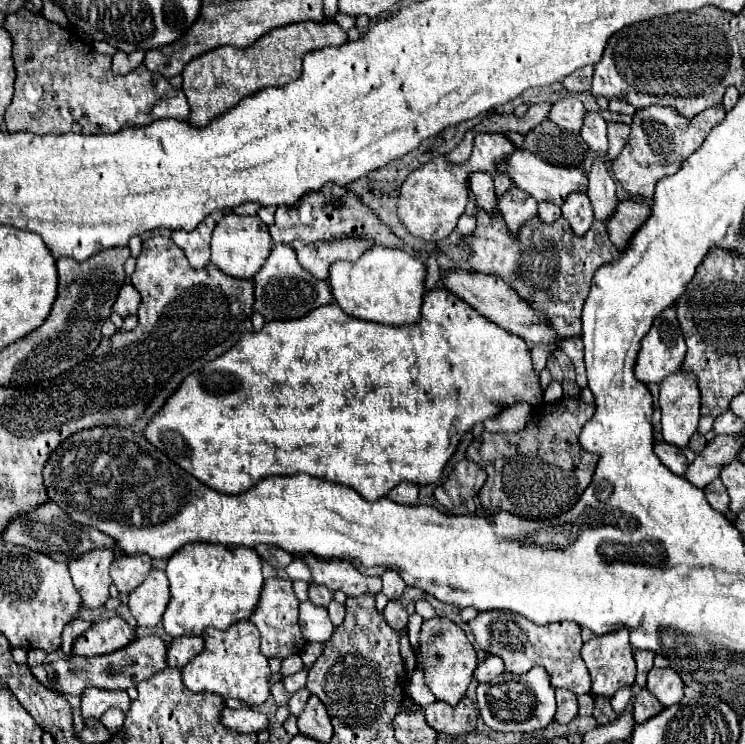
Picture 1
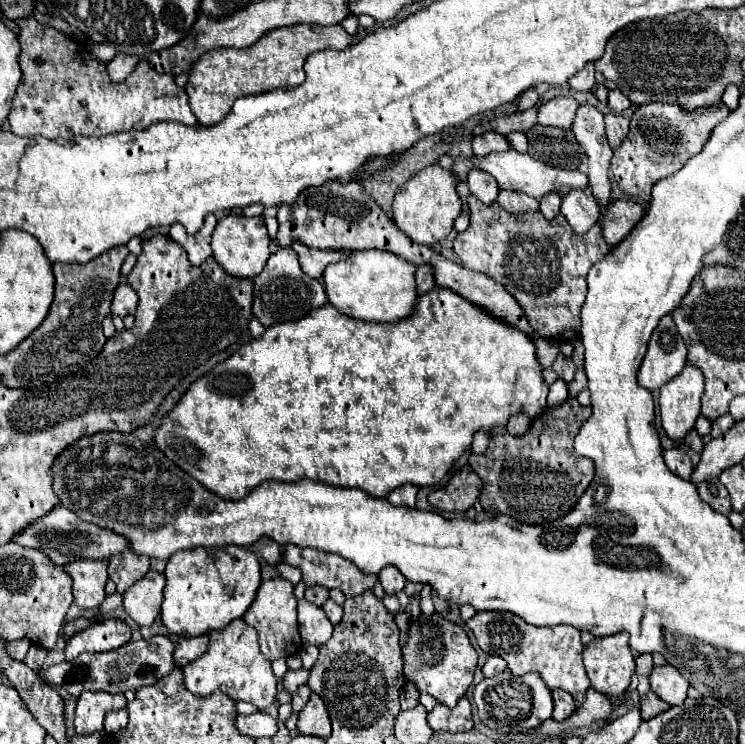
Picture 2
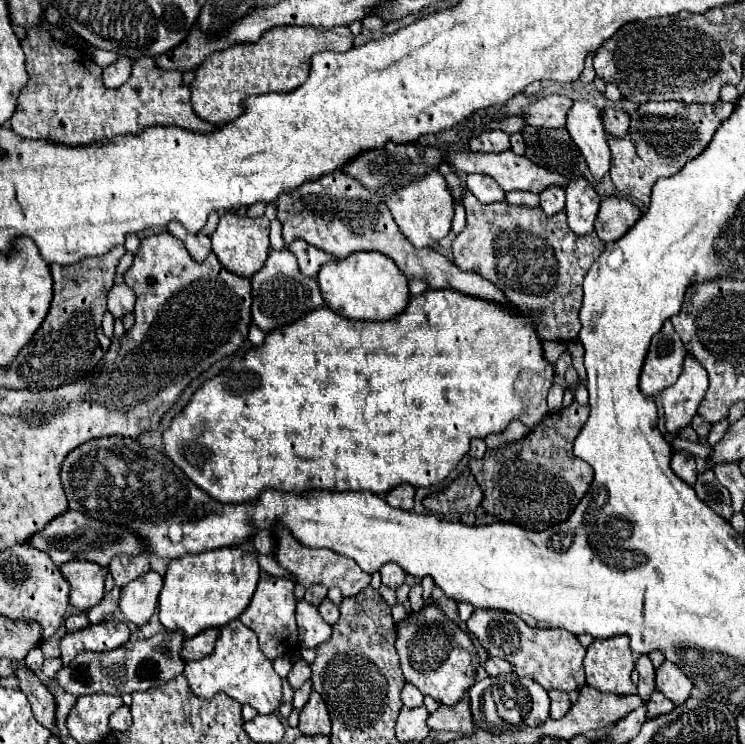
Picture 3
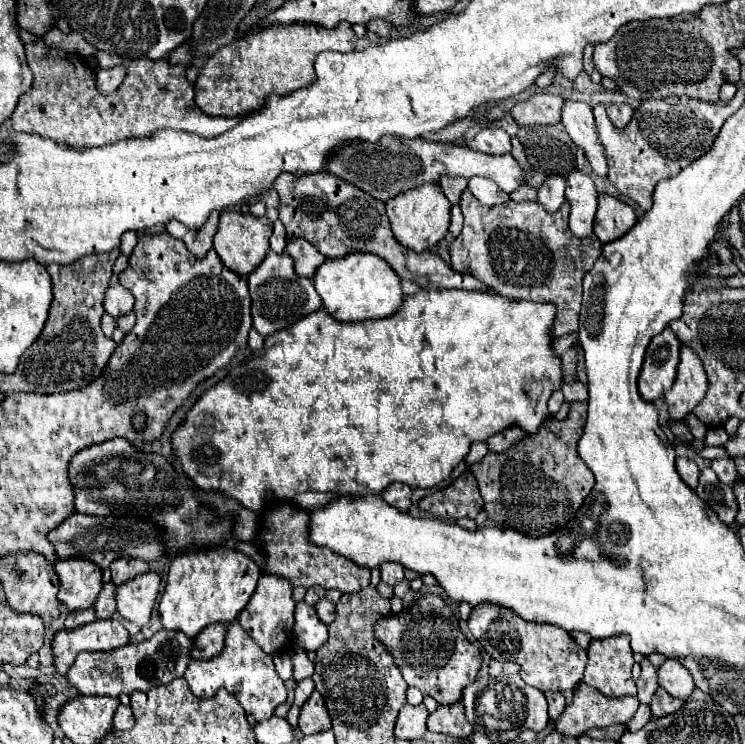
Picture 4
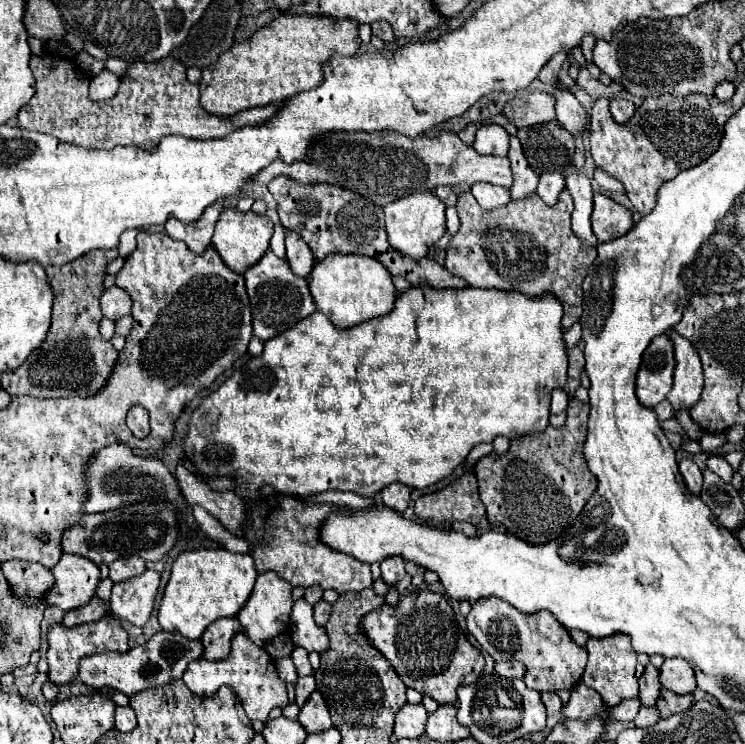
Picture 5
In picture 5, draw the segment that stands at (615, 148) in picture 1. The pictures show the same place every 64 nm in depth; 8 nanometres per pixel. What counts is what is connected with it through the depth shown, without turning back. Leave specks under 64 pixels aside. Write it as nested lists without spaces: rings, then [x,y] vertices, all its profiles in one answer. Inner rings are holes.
[[[610,100],[610,114],[618,124],[626,124],[634,114],[636,106],[628,100]]]

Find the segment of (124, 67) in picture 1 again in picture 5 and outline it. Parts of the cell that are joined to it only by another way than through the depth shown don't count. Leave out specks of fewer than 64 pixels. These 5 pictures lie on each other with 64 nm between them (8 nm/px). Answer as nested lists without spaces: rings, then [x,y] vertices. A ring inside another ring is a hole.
[[[102,70],[96,78],[92,78],[90,98],[92,100],[108,100],[118,92],[118,86],[120,86],[118,74],[114,74],[110,70]]]

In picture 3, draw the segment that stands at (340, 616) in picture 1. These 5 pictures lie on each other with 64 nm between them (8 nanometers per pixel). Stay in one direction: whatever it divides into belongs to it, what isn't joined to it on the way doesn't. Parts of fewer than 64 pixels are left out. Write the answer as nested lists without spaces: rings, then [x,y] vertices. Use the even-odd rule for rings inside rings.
[[[328,598],[318,606],[318,610],[320,610],[320,614],[324,616],[324,620],[330,625],[335,624],[340,616],[340,612],[338,606],[332,604]]]

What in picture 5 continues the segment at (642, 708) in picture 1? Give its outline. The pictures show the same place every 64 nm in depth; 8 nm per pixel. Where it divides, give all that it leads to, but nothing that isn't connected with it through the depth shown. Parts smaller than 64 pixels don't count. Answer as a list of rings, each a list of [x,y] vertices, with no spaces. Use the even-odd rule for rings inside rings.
[[[666,688],[660,690],[660,696],[656,700],[656,708],[660,712],[660,718],[668,718],[672,714],[680,714],[692,706],[692,696],[678,696],[674,692],[668,692]]]

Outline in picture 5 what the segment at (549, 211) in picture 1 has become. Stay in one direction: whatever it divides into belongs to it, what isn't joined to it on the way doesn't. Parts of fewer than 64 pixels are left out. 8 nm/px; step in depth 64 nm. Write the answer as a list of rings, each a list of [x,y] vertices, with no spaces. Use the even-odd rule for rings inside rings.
[[[546,172],[546,174],[540,176],[540,184],[538,184],[536,192],[538,192],[538,196],[540,196],[540,200],[544,204],[554,206],[558,196],[560,196],[560,192],[564,190],[564,184],[566,182],[564,182],[562,174],[558,174],[558,172]]]

